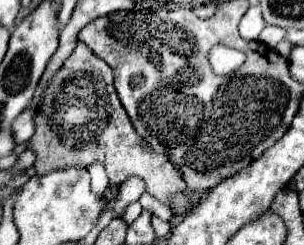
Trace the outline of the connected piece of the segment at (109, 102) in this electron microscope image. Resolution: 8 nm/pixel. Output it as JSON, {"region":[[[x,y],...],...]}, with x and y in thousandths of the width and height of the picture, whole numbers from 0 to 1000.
{"region":[[[257,176],[243,216],[184,298],[178,339],[125,445],[118,543],[92,600],[112,600],[118,616],[112,690],[125,714],[211,682],[289,682],[309,657],[336,657],[368,755],[395,755],[414,722],[447,714],[474,731],[480,780],[526,829],[559,837],[559,804],[579,788],[625,796],[625,829],[651,829],[658,812],[651,780],[612,780],[592,698],[572,690],[546,633],[507,624],[447,543],[382,388],[368,273],[316,233],[276,176]]]}

